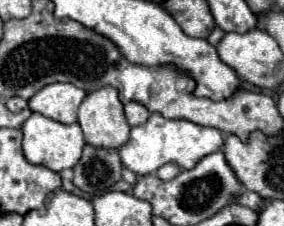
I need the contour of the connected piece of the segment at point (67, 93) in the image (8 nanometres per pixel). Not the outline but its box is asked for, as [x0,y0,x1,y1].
[28,83,86,123]

